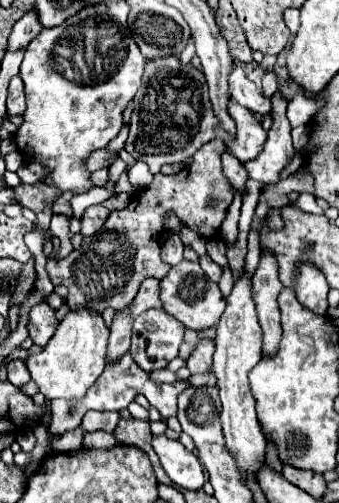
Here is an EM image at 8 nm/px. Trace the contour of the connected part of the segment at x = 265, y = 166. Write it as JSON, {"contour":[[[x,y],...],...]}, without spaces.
{"contour":[[[277,90],[271,96],[271,106],[275,106],[275,118],[269,130],[269,138],[265,142],[265,150],[255,160],[243,164],[251,180],[275,184],[279,180],[279,172],[295,154],[295,148],[291,142],[291,126],[285,116],[287,104],[289,100],[281,94],[281,90]]]}

